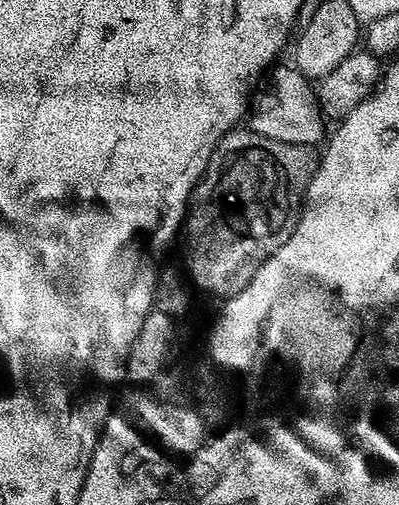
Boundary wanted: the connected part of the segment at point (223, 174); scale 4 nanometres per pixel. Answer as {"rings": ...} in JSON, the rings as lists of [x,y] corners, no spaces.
{"rings":[[[248,126],[227,132],[216,143],[202,178],[188,198],[182,225],[187,279],[219,298],[241,292],[258,266],[294,234],[304,191],[317,163],[317,153],[306,145],[263,137]]]}

